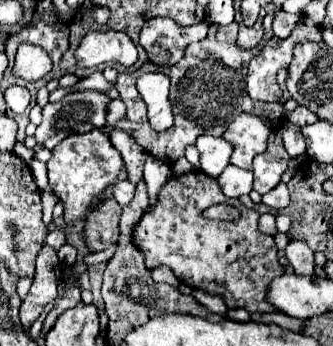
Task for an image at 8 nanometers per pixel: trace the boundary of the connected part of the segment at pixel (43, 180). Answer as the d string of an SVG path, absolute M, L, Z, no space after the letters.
M33 158L33 162L29 166L31 166L33 178L35 178L35 184L39 186L39 190L41 192L53 192L51 186L49 186L49 182L47 182L47 166L45 166L45 162Z

